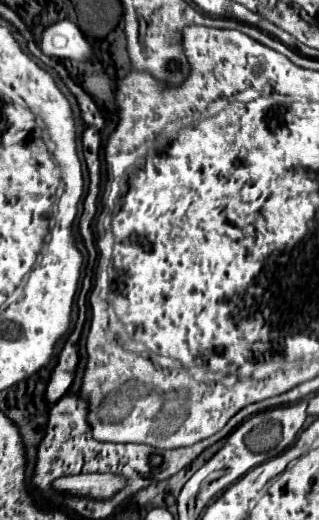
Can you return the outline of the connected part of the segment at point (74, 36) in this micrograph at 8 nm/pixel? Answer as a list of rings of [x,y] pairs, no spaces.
[[[60,20],[48,26],[42,34],[40,50],[52,58],[66,58],[78,62],[86,62],[92,56],[92,44],[70,20]]]

